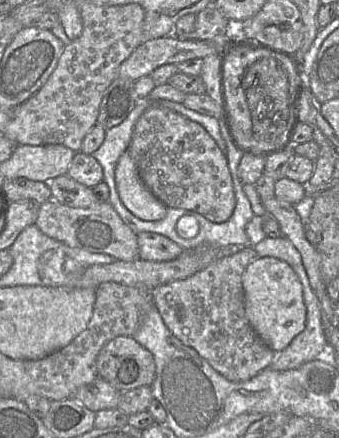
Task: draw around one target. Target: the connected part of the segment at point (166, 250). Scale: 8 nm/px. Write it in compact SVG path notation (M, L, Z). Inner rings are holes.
M141 232L137 235L139 258L151 262L168 262L178 258L185 250L167 237Z

